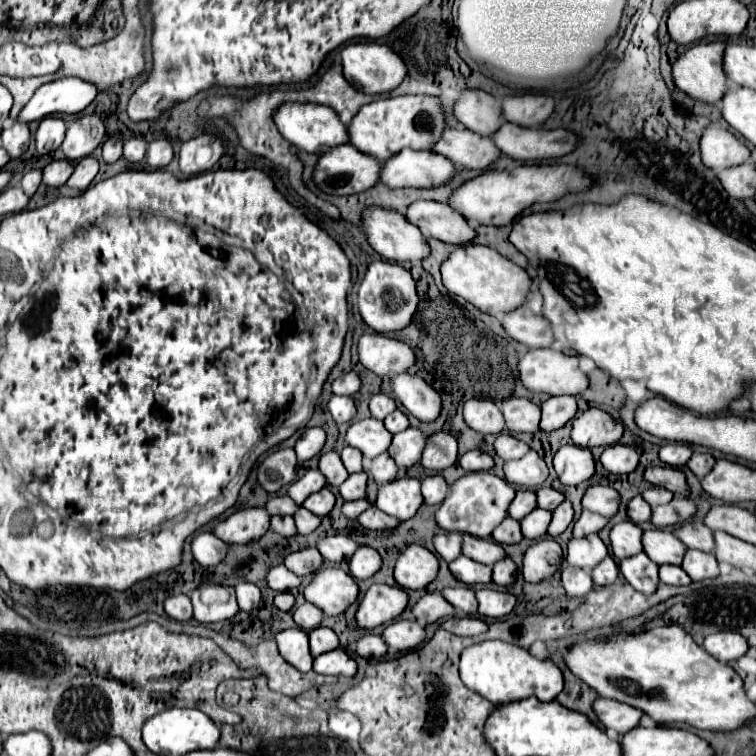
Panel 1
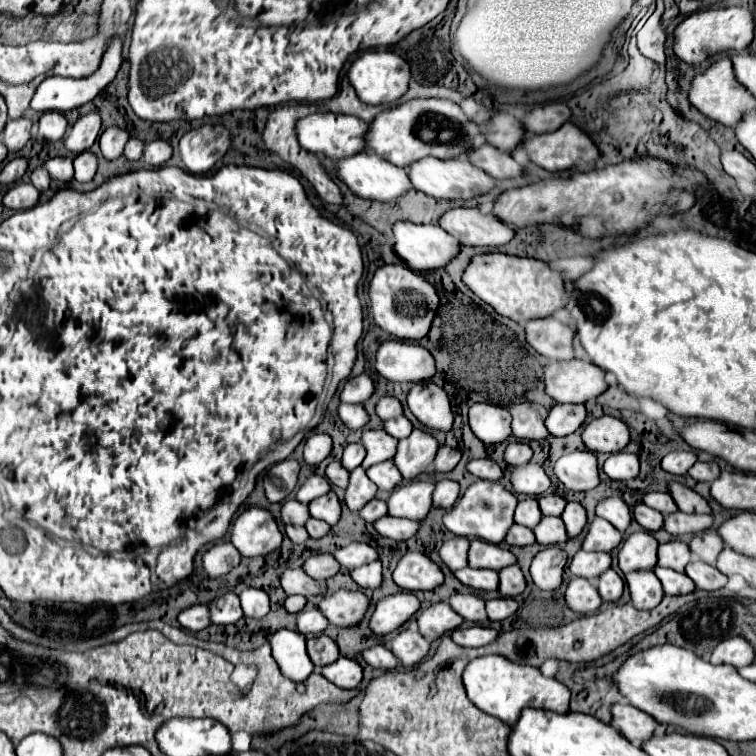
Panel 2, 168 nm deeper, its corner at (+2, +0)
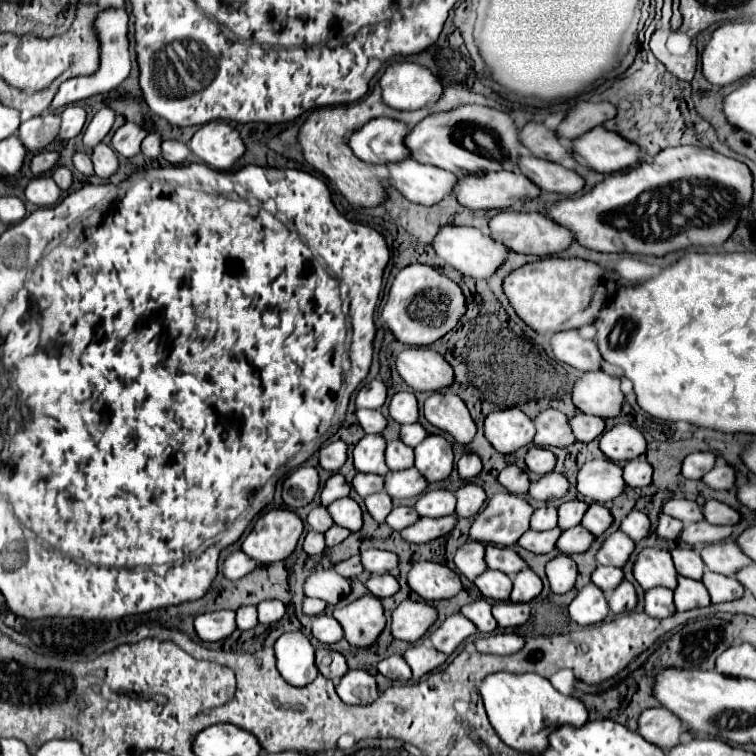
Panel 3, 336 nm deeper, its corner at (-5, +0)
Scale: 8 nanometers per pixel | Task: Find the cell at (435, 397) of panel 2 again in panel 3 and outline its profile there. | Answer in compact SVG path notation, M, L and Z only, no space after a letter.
M449 391L433 393L423 405L423 415L431 425L439 427L441 431L447 431L461 445L467 445L477 433L477 427L463 399Z

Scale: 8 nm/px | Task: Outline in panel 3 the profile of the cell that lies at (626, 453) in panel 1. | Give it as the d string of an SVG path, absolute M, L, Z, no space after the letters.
M631 459L623 465L623 479L629 487L645 487L651 483L653 469L643 459Z

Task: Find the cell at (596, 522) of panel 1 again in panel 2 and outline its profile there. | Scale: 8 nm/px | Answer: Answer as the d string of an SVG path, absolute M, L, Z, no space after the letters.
M596 517L588 527L588 535L584 539L582 549L584 551L612 553L622 543L622 539L624 539L622 533L618 529L614 529L614 525L606 523L606 519Z

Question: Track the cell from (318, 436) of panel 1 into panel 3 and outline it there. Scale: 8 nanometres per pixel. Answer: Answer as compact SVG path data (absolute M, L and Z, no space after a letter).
M333 441L319 449L319 465L331 473L339 471L345 459L347 459L347 445L343 441Z

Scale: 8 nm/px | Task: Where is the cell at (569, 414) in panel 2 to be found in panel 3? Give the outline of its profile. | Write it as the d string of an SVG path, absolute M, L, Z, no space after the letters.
M577 413L575 417L571 417L569 425L573 429L575 439L583 441L583 443L593 441L605 429L605 421L601 417L593 417L593 415L585 415L585 413Z

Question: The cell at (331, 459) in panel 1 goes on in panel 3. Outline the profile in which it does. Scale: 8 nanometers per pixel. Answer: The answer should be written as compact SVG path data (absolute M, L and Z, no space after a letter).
M355 473L355 477L353 477L353 489L361 497L367 497L371 493L383 491L383 477L381 475L373 475L373 473Z

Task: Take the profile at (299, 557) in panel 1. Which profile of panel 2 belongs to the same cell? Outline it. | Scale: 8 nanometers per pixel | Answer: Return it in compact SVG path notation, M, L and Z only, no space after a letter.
M316 553L304 563L304 571L314 579L328 579L340 571L340 563L334 559L334 555Z

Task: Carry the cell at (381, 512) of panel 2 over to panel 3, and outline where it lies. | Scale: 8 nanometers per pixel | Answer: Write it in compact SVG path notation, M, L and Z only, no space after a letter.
M399 505L399 507L393 507L393 511L389 513L389 517L385 519L385 523L395 529L395 531L401 531L405 529L407 525L415 523L419 519L417 511L413 507L405 507L405 505Z

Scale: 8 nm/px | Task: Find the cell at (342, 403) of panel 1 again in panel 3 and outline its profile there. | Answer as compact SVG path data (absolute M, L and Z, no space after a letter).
M357 409L357 419L359 425L363 427L365 433L381 433L387 425L385 417L381 415L381 411L373 411L373 409Z

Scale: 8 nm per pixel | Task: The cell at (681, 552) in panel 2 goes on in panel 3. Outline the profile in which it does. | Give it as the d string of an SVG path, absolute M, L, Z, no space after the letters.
M675 547L671 551L671 555L673 555L673 563L675 563L675 569L679 575L689 577L689 579L697 579L697 581L703 577L705 565L703 565L703 559L699 553L695 553L693 549Z

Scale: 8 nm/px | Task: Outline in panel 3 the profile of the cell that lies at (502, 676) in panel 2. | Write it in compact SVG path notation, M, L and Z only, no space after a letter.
M509 671L489 673L479 685L479 693L483 697L483 705L487 717L497 731L497 735L511 747L519 751L527 751L531 755L539 755L547 747L547 735L563 723L581 727L587 721L585 705L569 695L559 693L549 679L537 673L515 675Z

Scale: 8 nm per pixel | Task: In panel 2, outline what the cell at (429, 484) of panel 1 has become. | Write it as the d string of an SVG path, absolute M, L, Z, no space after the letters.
M444 479L444 481L436 483L436 489L434 489L434 507L450 509L456 503L458 495L460 495L460 485L456 481Z

